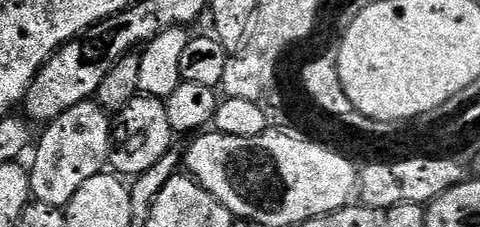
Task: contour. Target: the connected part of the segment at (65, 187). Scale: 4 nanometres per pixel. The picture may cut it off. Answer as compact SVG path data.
M89 99L62 111L58 119L43 126L44 134L39 134L31 154L30 187L31 200L46 203L55 209L64 209L74 199L78 187L94 179L94 175L105 172L112 142L112 126L107 109L94 99Z

